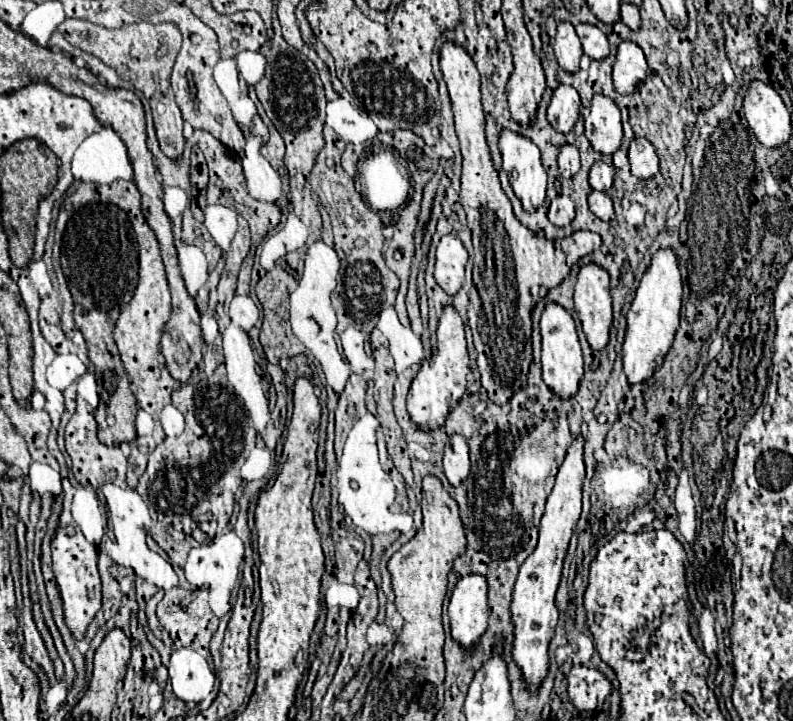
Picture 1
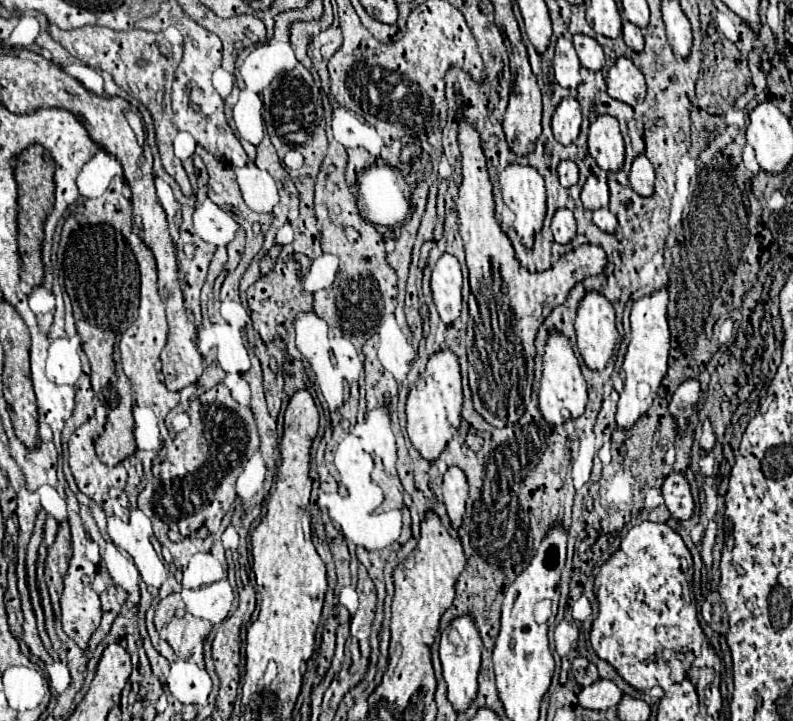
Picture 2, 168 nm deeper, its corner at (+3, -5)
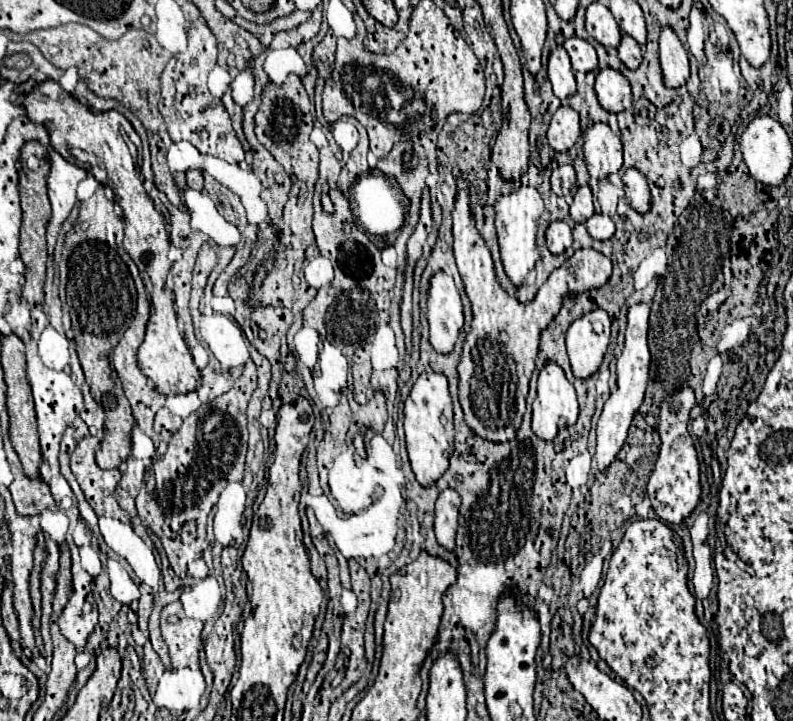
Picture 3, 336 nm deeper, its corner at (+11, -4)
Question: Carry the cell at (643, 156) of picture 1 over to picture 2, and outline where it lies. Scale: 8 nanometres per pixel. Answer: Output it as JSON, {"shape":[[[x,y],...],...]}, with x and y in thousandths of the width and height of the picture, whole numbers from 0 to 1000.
{"shape":[[[805,215],[799,221],[794,237],[794,257],[810,273],[820,273],[825,268],[825,232],[815,215]]]}

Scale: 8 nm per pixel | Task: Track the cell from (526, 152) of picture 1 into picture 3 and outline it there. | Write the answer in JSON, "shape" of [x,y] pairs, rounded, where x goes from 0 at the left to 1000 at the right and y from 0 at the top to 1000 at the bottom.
{"shape":[[[656,255],[643,269],[631,269],[628,280],[623,283],[623,291],[625,291],[625,322],[628,322],[628,338],[631,338],[631,355],[636,363],[636,374],[643,383],[643,388],[651,397],[656,397],[663,380],[673,372],[673,363],[678,358],[676,319],[678,319],[678,302],[686,291],[686,280],[673,258]]]}

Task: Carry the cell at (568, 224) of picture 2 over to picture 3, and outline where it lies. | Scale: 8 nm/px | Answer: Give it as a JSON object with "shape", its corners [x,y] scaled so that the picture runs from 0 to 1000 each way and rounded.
{"shape":[[[699,305],[689,319],[689,338],[696,352],[709,352],[721,341],[721,319],[714,308]]]}

